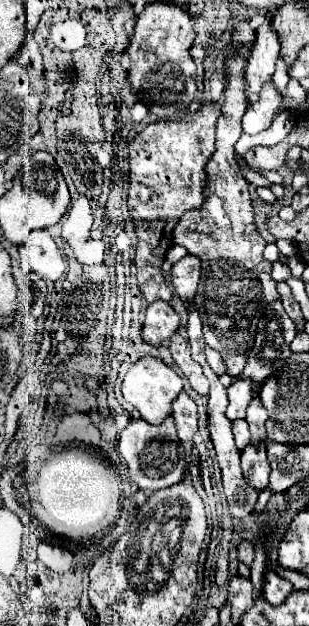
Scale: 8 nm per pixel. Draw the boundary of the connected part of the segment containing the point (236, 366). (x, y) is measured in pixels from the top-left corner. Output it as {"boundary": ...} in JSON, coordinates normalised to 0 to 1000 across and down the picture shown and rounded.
{"boundary":[[[806,35],[767,38],[754,48],[754,67],[728,89],[728,163],[702,192],[702,240],[670,262],[663,323],[657,332],[592,342],[592,348],[560,367],[560,387],[605,396],[612,406],[650,415],[650,447],[631,473],[631,492],[657,514],[657,537],[670,553],[696,556],[722,569],[735,594],[748,601],[773,601],[793,585],[799,562],[819,553],[812,521],[838,514],[871,482],[909,476],[896,466],[896,450],[877,444],[877,419],[851,412],[851,396],[864,387],[825,361],[806,294],[761,259],[754,240],[761,227],[780,217],[780,185],[806,169],[786,153],[799,141],[786,128],[786,109],[799,102],[819,67],[825,51],[812,48]]]}

